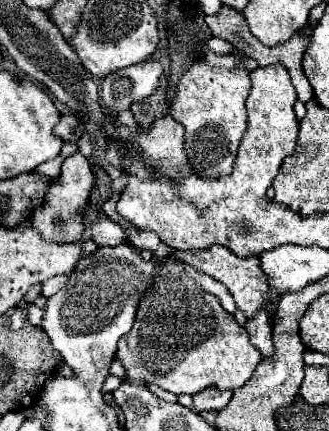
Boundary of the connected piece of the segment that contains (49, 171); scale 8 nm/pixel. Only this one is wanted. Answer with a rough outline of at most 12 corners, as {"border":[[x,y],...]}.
{"border":[[63,159],[45,161],[37,167],[43,181],[57,177],[61,173]]}

